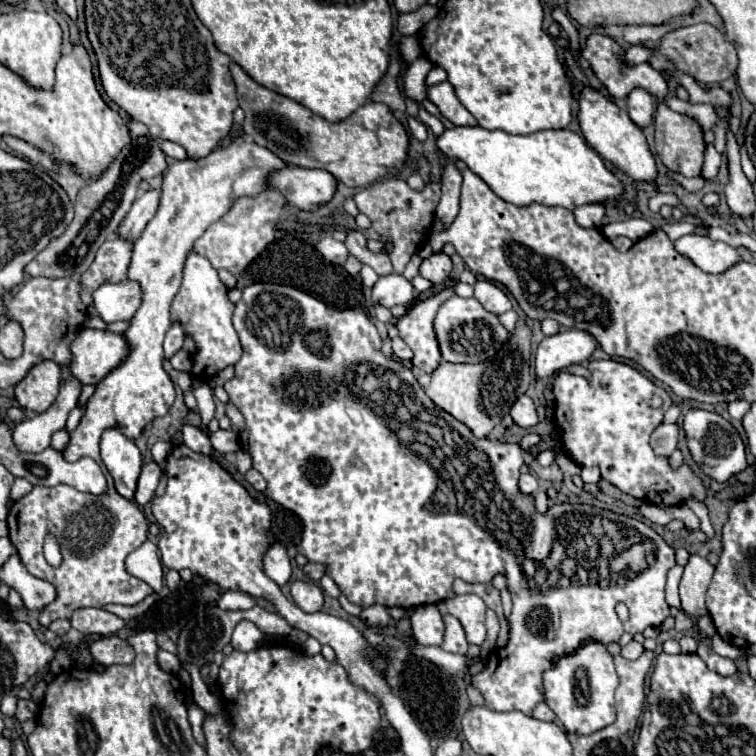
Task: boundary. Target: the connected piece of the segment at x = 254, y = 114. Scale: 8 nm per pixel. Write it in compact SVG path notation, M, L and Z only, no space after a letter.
M231 62L231 74L237 86L239 106L245 110L245 134L249 134L257 144L275 152L283 162L327 170L339 182L351 188L373 184L387 174L395 176L403 168L407 156L407 134L385 104L367 102L347 120L329 122L315 116L295 100L263 88L235 62Z

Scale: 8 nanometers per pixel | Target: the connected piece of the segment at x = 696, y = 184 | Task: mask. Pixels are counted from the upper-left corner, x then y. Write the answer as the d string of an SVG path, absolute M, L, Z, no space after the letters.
M671 174L675 180L679 180L679 184L685 188L685 190L689 190L689 192L697 192L699 188L703 188L703 182L705 182L705 178L703 176L697 176L697 178L683 178L683 176L679 176L679 174Z

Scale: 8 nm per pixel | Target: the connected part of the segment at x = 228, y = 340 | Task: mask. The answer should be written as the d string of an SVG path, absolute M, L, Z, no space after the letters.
M195 252L187 256L185 262L185 274L183 284L179 292L175 294L171 302L171 322L181 324L187 338L195 342L193 352L193 366L191 376L201 382L211 382L223 368L235 364L241 358L241 344L239 336L233 328L231 316L233 316L233 304L227 296L227 286L221 282L217 270L211 266L211 262Z

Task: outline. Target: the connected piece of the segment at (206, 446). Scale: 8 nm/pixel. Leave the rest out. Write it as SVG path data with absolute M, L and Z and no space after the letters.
M183 426L183 442L193 450L201 454L211 454L211 442L205 430L199 430L195 426Z

